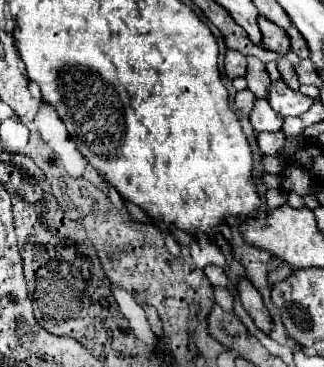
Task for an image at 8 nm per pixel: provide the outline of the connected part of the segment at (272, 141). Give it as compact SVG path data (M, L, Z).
M260 132L256 134L256 140L262 154L278 154L278 150L284 146L282 132Z

